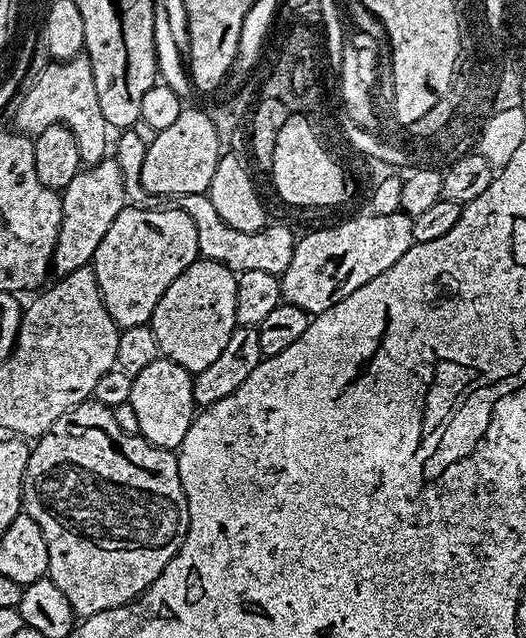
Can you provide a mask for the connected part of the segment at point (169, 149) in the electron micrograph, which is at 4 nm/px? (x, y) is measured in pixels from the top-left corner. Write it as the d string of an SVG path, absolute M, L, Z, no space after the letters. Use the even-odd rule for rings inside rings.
M191 105L184 106L183 112L169 125L169 129L154 132L145 153L145 165L141 165L141 185L150 195L174 197L185 193L204 193L213 181L217 161L221 154L217 129L210 114L198 111Z

